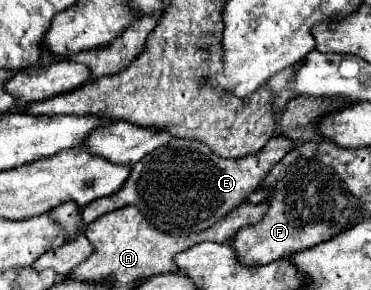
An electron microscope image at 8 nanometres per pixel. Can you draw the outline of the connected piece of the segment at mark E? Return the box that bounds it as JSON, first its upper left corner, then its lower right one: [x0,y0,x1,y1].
[82,137,294,235]

